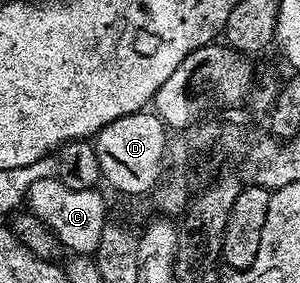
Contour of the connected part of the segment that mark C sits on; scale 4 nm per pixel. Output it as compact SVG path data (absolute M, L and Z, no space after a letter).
M48 175L32 182L26 191L25 203L29 211L56 234L63 249L74 254L93 254L100 246L100 236L108 223L106 200L100 193L93 188L69 188L53 175Z

